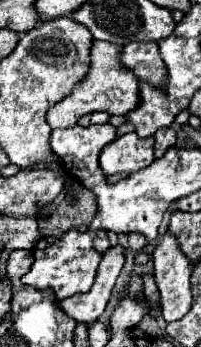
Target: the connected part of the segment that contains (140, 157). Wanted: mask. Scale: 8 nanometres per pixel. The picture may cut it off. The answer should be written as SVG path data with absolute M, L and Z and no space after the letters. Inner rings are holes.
M136 132L120 136L116 142L104 146L100 166L106 174L136 172L150 166L154 160L154 136L140 138Z

